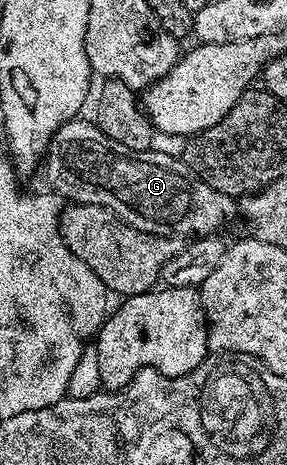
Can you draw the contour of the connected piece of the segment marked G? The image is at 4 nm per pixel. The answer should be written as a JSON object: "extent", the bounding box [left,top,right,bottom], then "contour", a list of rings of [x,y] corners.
{"extent":[44,118,236,238],"contour":[[[75,118],[69,120],[67,124],[61,124],[50,140],[50,147],[47,148],[44,157],[46,180],[55,188],[51,189],[63,201],[75,204],[95,204],[101,208],[107,208],[128,226],[147,232],[150,236],[167,238],[208,236],[222,230],[218,228],[224,227],[226,220],[233,218],[234,212],[236,216],[235,201],[195,176],[185,159],[178,157],[177,160],[176,157],[169,156],[166,152],[158,152],[158,150],[133,152],[102,133],[94,122],[82,119]]]}

